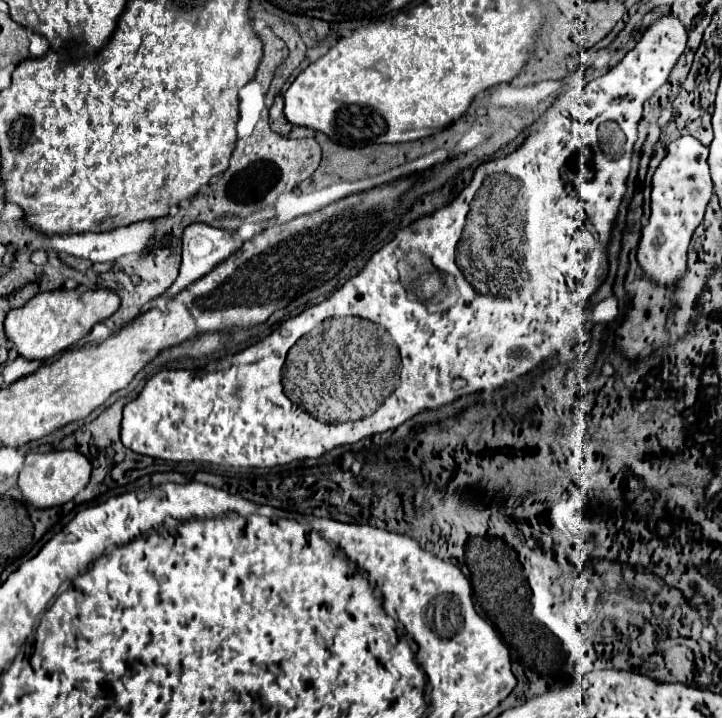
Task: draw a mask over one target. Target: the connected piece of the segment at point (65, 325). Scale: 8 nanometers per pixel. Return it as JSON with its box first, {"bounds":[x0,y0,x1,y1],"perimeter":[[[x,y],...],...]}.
{"bounds":[4,289,120,361],"perimeter":[[[58,289],[46,291],[30,299],[24,307],[12,309],[4,321],[6,337],[14,343],[20,357],[30,361],[52,361],[56,355],[78,343],[96,323],[114,315],[120,307],[120,297],[106,289],[78,291]]]}

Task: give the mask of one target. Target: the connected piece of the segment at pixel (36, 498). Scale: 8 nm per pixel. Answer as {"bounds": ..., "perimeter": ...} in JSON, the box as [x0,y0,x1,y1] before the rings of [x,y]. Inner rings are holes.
{"bounds":[18,451,92,509],"perimeter":[[[50,451],[50,453],[30,453],[26,455],[24,467],[18,477],[18,487],[24,501],[34,509],[50,509],[68,503],[78,495],[90,481],[92,463],[80,451]]]}

